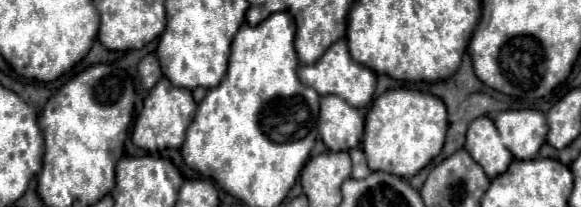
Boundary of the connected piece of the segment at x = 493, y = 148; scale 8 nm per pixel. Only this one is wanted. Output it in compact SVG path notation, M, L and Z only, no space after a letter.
M480 116L468 126L464 148L486 170L488 178L506 172L506 166L512 162L510 150L502 144L498 130L488 116Z

